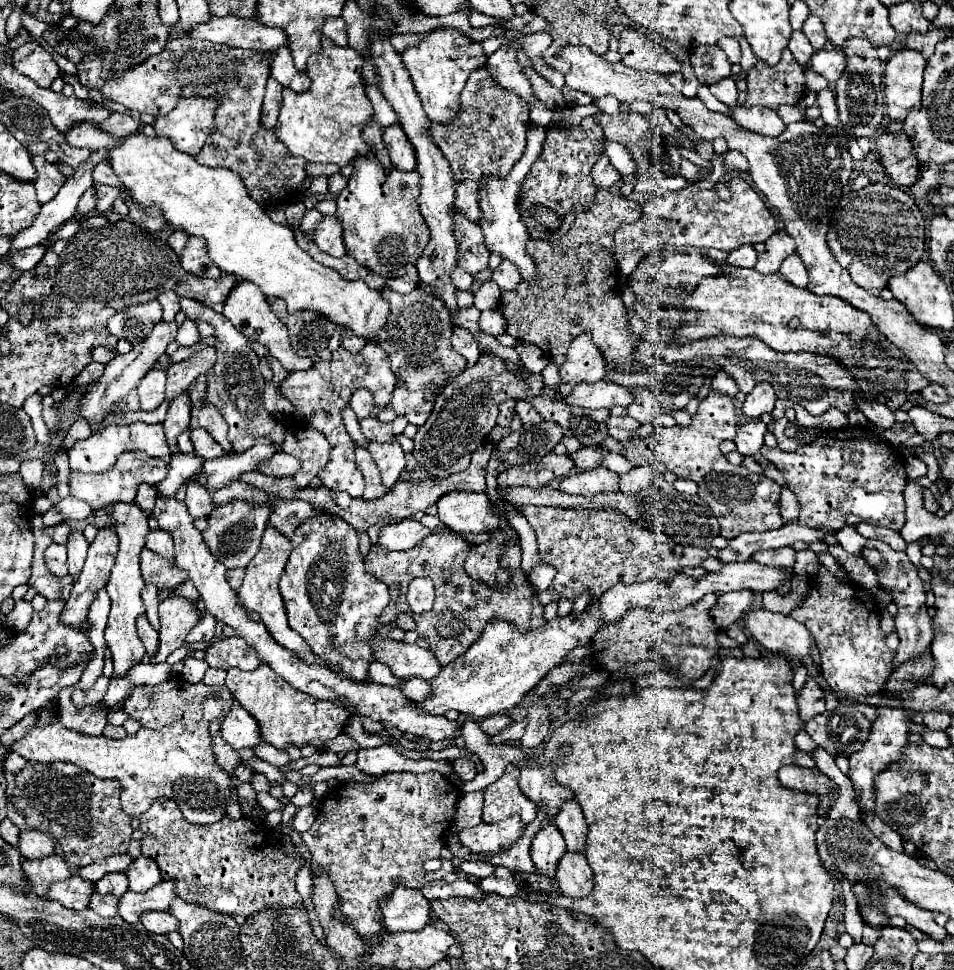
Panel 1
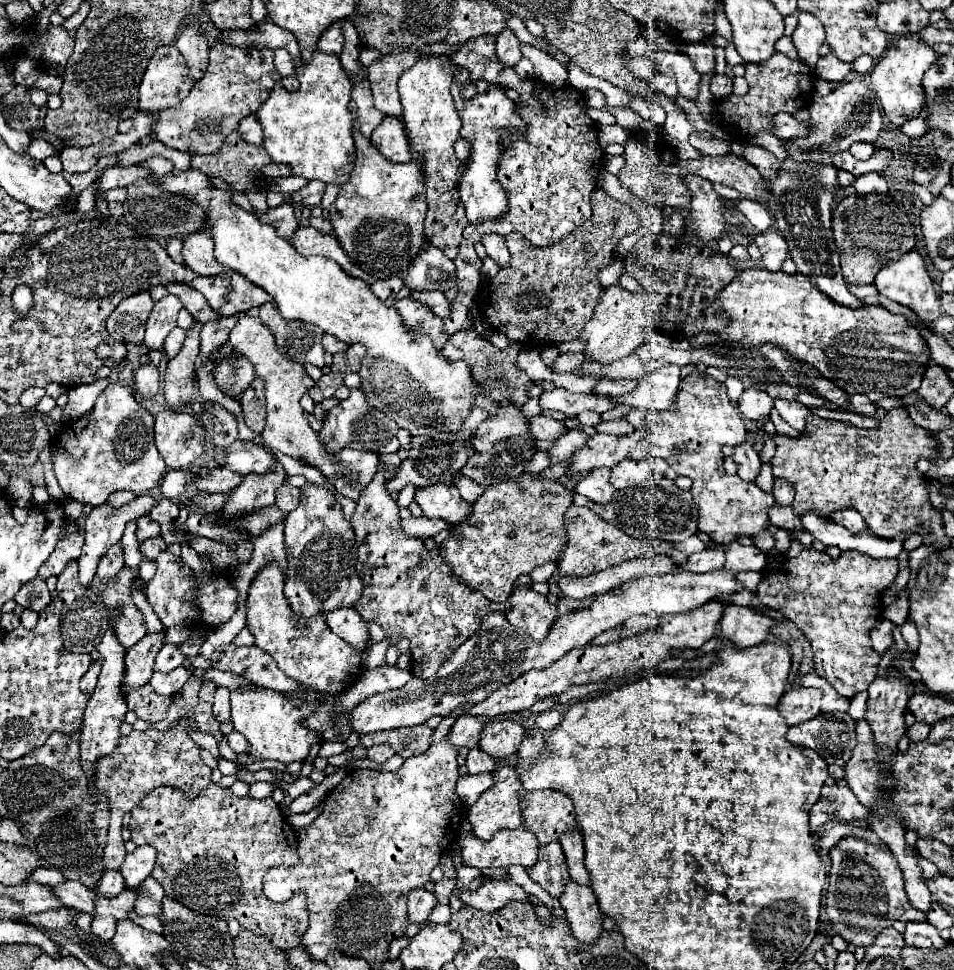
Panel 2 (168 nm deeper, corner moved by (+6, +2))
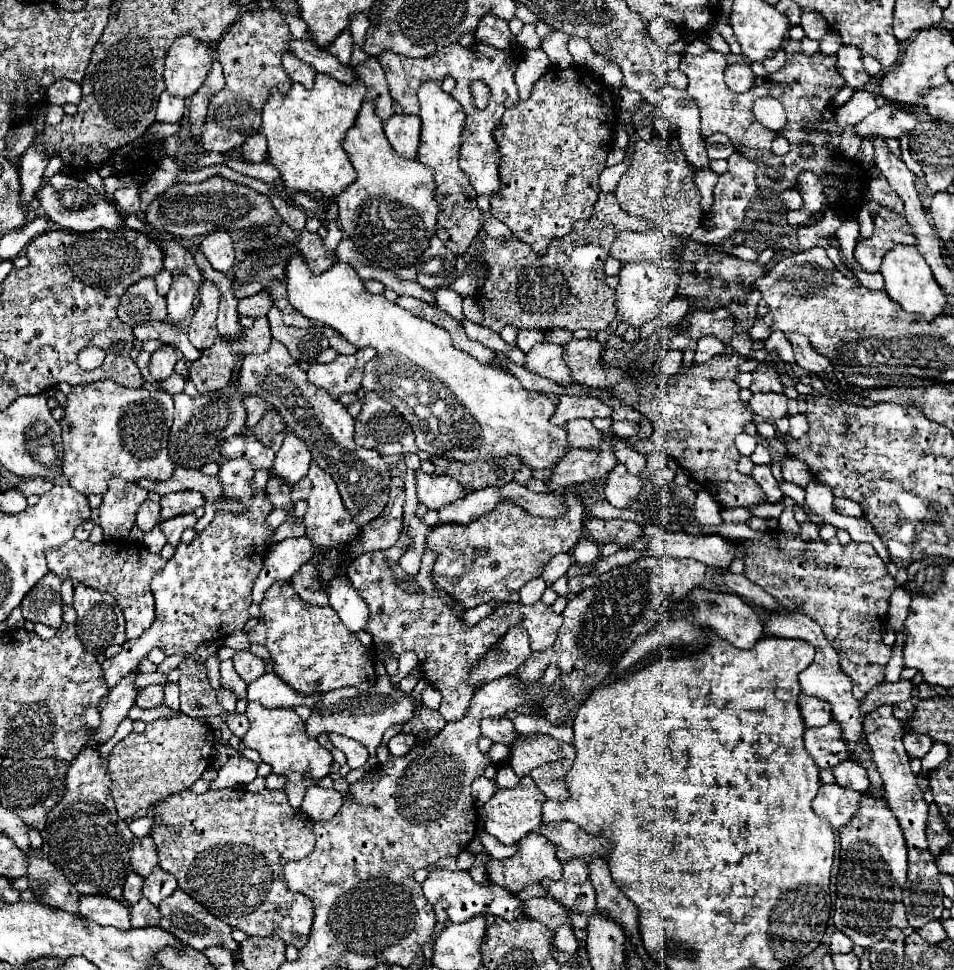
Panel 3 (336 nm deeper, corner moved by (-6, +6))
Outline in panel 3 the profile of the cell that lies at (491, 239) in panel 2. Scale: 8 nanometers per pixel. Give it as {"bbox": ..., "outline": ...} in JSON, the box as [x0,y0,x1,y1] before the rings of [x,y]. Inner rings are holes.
{"bbox":[482,211,512,239],"outline":[[[486,211],[482,217],[488,217],[482,223],[482,229],[488,233],[488,237],[492,237],[492,239],[504,239],[504,237],[510,237],[512,235],[510,229],[502,221],[494,219],[494,215],[490,211]]]}

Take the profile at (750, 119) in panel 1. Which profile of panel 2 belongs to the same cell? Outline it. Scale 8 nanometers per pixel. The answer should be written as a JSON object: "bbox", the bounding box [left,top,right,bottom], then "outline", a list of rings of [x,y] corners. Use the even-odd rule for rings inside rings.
{"bbox":[772,113,808,141],"outline":[[[776,113],[772,119],[772,133],[782,141],[806,137],[806,127],[808,127],[808,123],[796,121],[790,113]]]}

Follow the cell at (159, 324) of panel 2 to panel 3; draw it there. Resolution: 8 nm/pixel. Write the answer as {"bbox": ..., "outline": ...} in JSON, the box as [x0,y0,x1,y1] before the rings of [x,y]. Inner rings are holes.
{"bbox":[166,273,198,323],"outline":[[[174,273],[172,275],[172,287],[166,295],[168,299],[168,317],[170,323],[182,323],[188,317],[188,311],[192,309],[192,299],[196,297],[198,285],[186,277],[186,273]]]}

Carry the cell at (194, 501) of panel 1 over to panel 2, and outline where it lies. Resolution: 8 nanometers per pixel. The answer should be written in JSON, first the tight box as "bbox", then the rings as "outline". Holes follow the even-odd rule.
{"bbox":[190,493,228,513],"outline":[[[198,493],[198,495],[194,495],[194,497],[190,497],[202,511],[206,511],[206,513],[214,513],[214,511],[218,511],[220,507],[222,507],[222,503],[228,499],[228,493],[214,494],[210,495],[210,493]]]}

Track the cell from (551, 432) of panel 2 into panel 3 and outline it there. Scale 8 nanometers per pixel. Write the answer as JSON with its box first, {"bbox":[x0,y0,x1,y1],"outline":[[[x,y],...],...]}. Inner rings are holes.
{"bbox":[564,419,600,449],"outline":[[[574,419],[570,423],[566,423],[564,427],[568,431],[568,441],[572,447],[578,449],[598,449],[600,447],[600,431],[592,425],[592,421],[588,419]]]}

